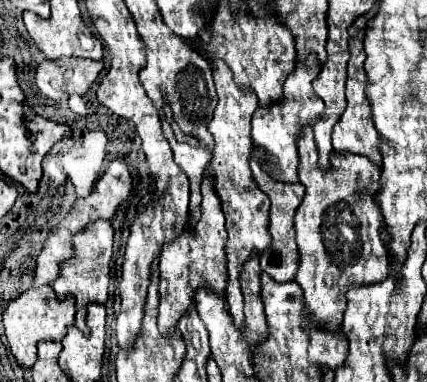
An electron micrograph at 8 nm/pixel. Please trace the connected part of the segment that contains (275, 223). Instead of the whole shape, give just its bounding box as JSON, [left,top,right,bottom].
[250,147,304,283]

